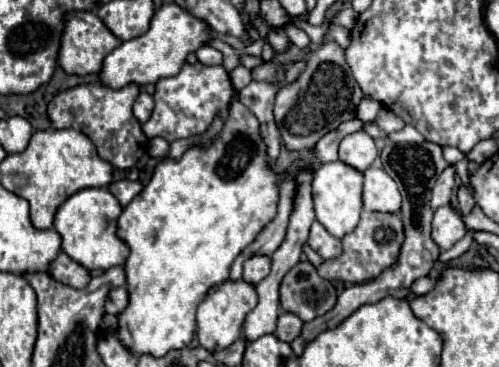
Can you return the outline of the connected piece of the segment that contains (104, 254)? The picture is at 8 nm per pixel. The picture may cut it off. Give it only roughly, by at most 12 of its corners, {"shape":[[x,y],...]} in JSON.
{"shape":[[105,189],[71,195],[55,215],[63,251],[83,267],[127,261],[123,207]]}

